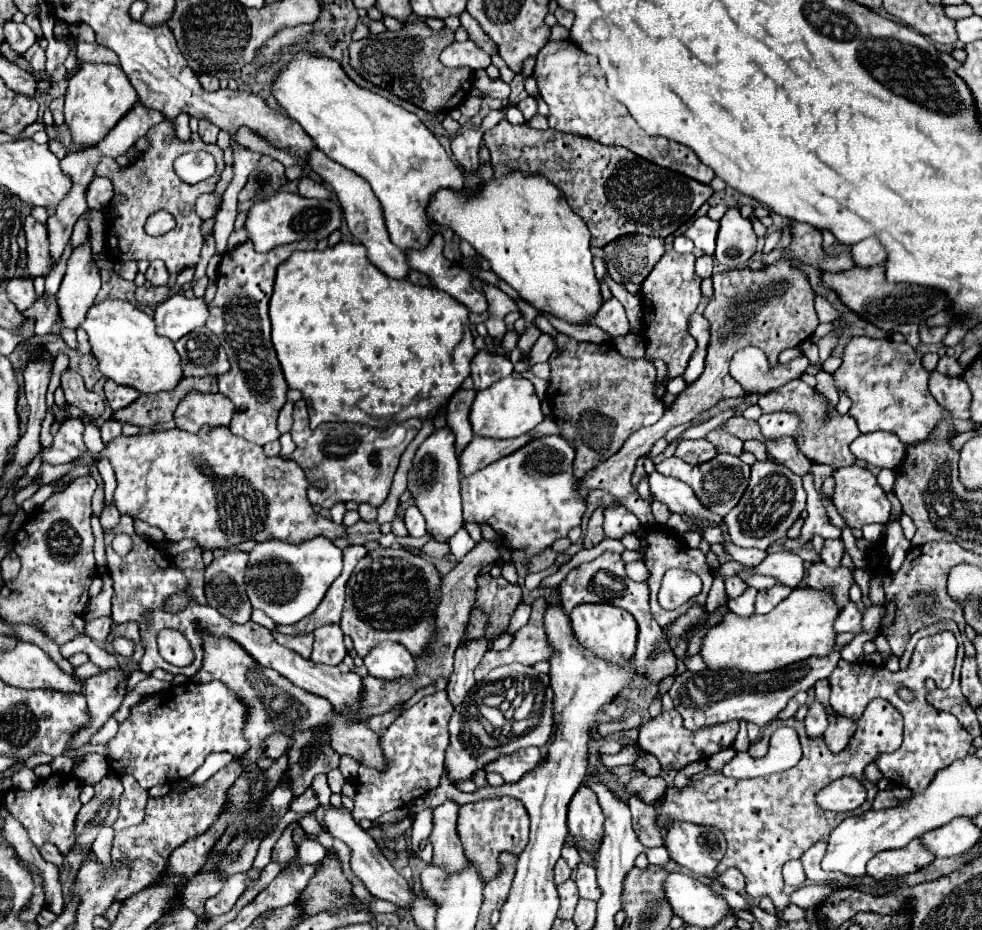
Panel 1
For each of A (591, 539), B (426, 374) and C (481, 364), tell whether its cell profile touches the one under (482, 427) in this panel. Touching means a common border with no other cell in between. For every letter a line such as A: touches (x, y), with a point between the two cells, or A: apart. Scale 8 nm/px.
A: apart
B: apart
C: touches (496, 381)

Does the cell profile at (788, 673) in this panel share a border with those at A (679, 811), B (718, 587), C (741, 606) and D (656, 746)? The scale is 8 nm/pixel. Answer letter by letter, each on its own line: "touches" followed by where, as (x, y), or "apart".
A: touches (769, 722)
B: apart
C: apart
D: touches (703, 726)

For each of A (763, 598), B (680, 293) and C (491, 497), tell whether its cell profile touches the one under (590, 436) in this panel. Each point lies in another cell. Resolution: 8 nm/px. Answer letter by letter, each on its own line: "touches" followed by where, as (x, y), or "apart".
A: apart
B: touches (654, 390)
C: touches (572, 466)

